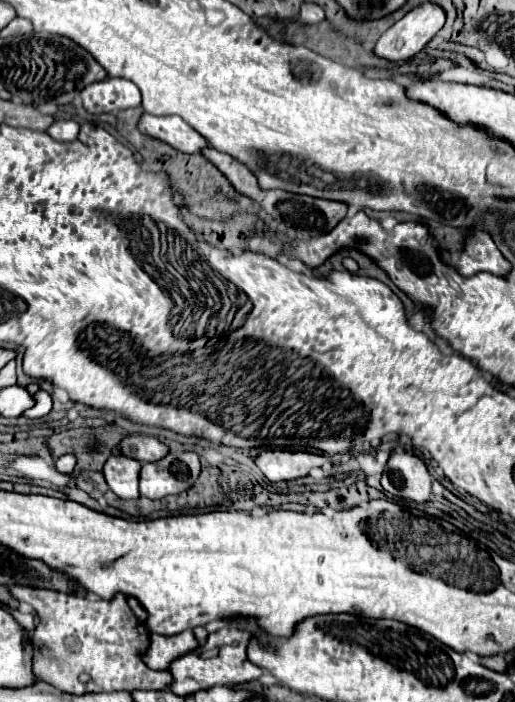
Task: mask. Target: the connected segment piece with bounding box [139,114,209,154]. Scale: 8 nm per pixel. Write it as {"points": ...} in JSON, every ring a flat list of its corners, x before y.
{"points":[[143,114,141,122,139,122,139,130,147,136,165,140,169,146,173,146,185,154,195,154,195,152,209,148,209,142,201,134,197,134,195,128,185,124,185,120,179,116]]}

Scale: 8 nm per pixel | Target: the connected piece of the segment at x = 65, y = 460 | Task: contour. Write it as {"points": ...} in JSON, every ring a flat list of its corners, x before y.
{"points":[[65,454,61,456,57,462,55,462,55,468,61,472,61,474,71,474,73,468,75,468,75,456,73,454]]}

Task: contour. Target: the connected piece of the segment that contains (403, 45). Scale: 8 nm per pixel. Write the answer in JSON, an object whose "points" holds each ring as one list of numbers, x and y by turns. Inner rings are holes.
{"points":[[429,2,421,4,381,34,373,48,373,54,389,62,409,60,423,50,423,46,441,30,443,24,443,8]]}

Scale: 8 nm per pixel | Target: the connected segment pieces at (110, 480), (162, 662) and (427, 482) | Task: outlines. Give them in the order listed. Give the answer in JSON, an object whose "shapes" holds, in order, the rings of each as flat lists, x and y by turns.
{"shapes":[[[111,456,105,462,105,480,109,488,123,500,135,500,141,496,139,492,139,470,141,464,133,458]],[[185,630,175,636,153,634,151,646,143,660,153,670,167,670,167,666,171,666,171,662,179,658,179,654,187,654,187,650,195,650,195,646,199,646,199,640,191,630]],[[395,452,387,462,381,484,385,492,397,498,429,502,433,476,417,456,407,452]]]}

